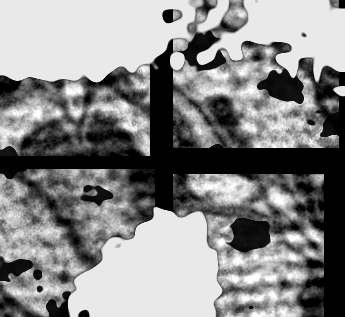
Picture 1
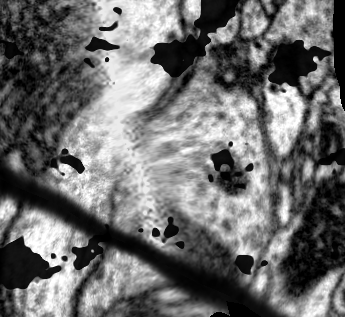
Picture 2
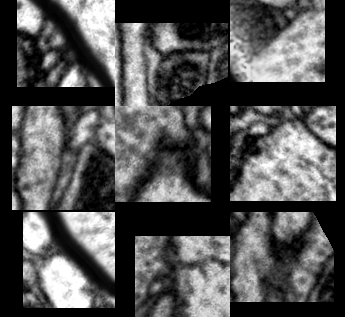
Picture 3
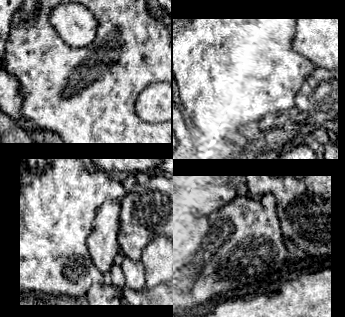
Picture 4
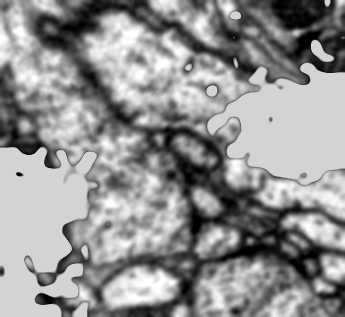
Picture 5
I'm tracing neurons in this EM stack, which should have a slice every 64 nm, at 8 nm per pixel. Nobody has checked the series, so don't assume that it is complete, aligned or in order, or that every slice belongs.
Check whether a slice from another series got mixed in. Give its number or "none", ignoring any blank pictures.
4

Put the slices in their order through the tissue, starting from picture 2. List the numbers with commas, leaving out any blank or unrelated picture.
2, 1, 5, 3

